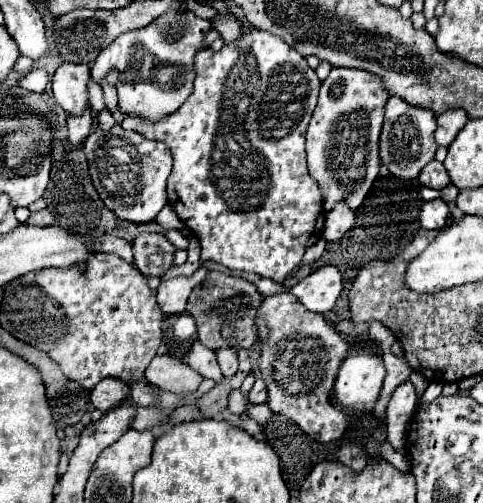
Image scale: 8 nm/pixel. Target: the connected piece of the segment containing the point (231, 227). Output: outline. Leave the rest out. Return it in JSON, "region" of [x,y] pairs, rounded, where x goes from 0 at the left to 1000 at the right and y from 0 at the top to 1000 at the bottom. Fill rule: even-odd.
{"region":[[[516,60],[499,76],[491,76],[487,83],[466,87],[453,103],[445,103],[437,95],[412,99],[412,107],[404,107],[404,115],[400,115],[400,131],[404,131],[400,183],[379,203],[379,211],[371,211],[371,219],[362,227],[350,227],[346,235],[333,235],[329,243],[304,243],[300,235],[259,227],[255,254],[280,258],[308,278],[329,278],[329,282],[350,290],[354,310],[358,310],[358,338],[354,338],[350,358],[346,358],[350,406],[358,406],[366,429],[383,441],[383,449],[395,457],[395,465],[408,469],[408,477],[416,485],[416,525],[453,521],[453,525],[470,529],[474,537],[499,533],[507,541],[528,541],[545,553],[561,553],[565,561],[586,561],[590,549],[623,521],[631,497],[665,473],[669,441],[673,441],[665,378],[660,378],[660,366],[640,350],[636,318],[631,318],[631,258],[636,258],[644,227],[656,211],[656,187],[660,187],[665,159],[656,155],[652,139],[640,135],[636,119],[611,95],[602,95],[594,83],[565,72],[561,64],[545,64],[545,60]]]}

